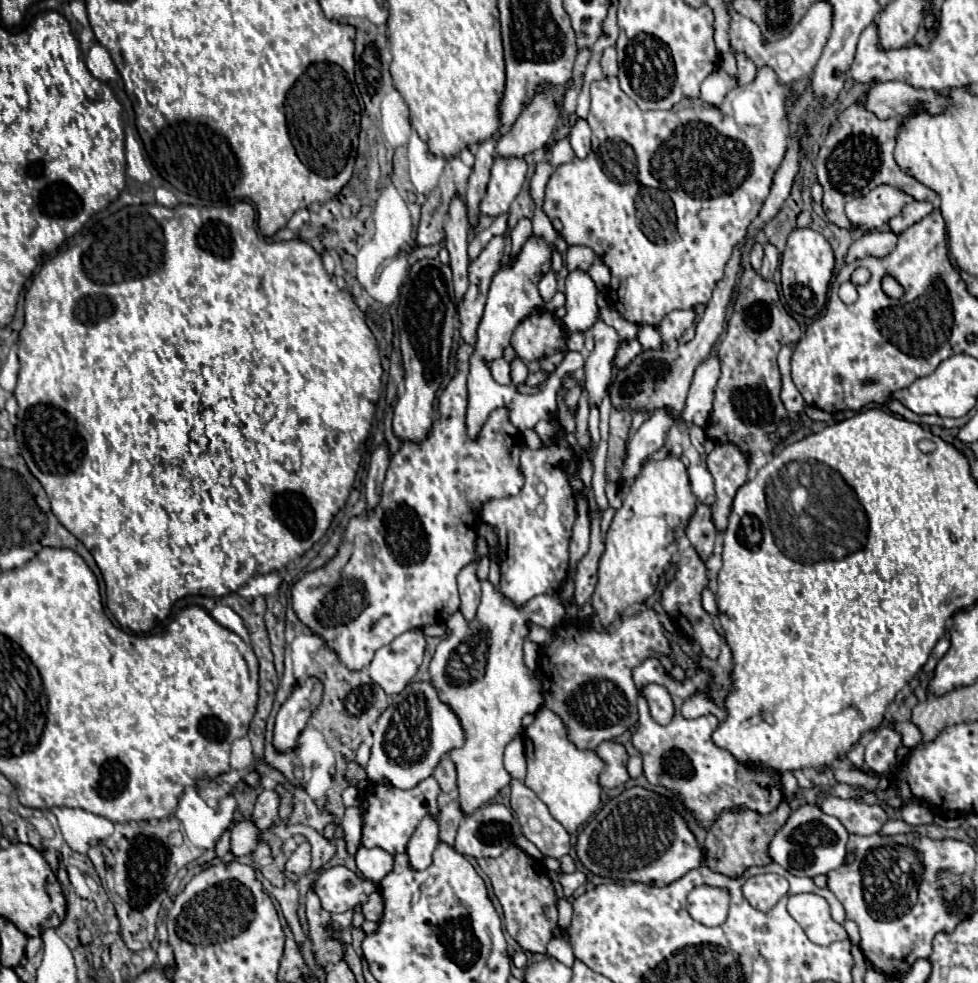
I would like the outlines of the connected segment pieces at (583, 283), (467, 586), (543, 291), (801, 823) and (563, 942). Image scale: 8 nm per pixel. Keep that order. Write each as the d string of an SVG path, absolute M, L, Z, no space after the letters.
M571 272L565 280L565 316L561 318L567 336L575 332L589 332L599 320L599 308L595 304L597 288L587 272Z
M477 562L469 564L457 576L459 596L461 596L461 608L459 610L463 612L463 616L469 622L475 618L475 612L477 612L477 606L479 606L479 600L481 600L481 582L475 576L475 566L477 566Z
M549 272L549 274L545 274L541 278L541 282L539 282L539 294L543 296L545 304L549 304L553 300L553 296L557 294L557 280L555 280L553 272Z
M799 806L787 824L773 836L769 844L769 856L793 876L815 878L841 866L847 854L847 840L849 832L843 828L843 824L839 824L837 818L827 816L817 806Z
M567 934L563 938L553 938L547 944L547 954L553 956L553 958L557 958L559 962L563 962L565 966L573 966L575 954L573 954L573 948L569 944L569 936Z

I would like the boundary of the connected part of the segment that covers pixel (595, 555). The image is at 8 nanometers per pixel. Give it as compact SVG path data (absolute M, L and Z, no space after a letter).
M601 514L595 516L593 524L591 524L591 548L589 548L589 552L575 566L575 600L579 606L583 606L591 598L591 594L595 590L595 582L597 582L597 564L599 564L599 558L603 554L599 520L601 520Z

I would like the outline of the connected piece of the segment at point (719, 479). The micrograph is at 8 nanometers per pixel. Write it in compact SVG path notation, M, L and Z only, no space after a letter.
M715 444L707 456L707 468L715 480L715 502L711 514L717 532L727 528L735 492L747 482L749 462L751 458L745 452L739 452L733 444Z

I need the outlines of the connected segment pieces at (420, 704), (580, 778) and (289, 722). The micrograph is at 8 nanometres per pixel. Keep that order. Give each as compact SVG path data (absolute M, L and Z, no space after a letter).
M411 682L385 708L375 728L375 744L371 746L371 760L367 776L371 782L389 780L395 788L409 790L433 774L433 768L453 748L465 742L463 728L457 716L445 706L429 682Z
M545 706L535 714L535 722L523 732L527 778L525 786L531 788L539 800L549 808L553 818L575 832L601 804L601 786L597 784L599 772L605 768L601 758L591 750L579 750L567 740L567 730L557 714Z
M307 678L307 682L301 688L295 688L291 692L291 696L281 706L275 720L273 746L277 752L287 752L295 748L297 736L307 726L311 710L319 704L321 692L323 692L323 686L315 678Z

